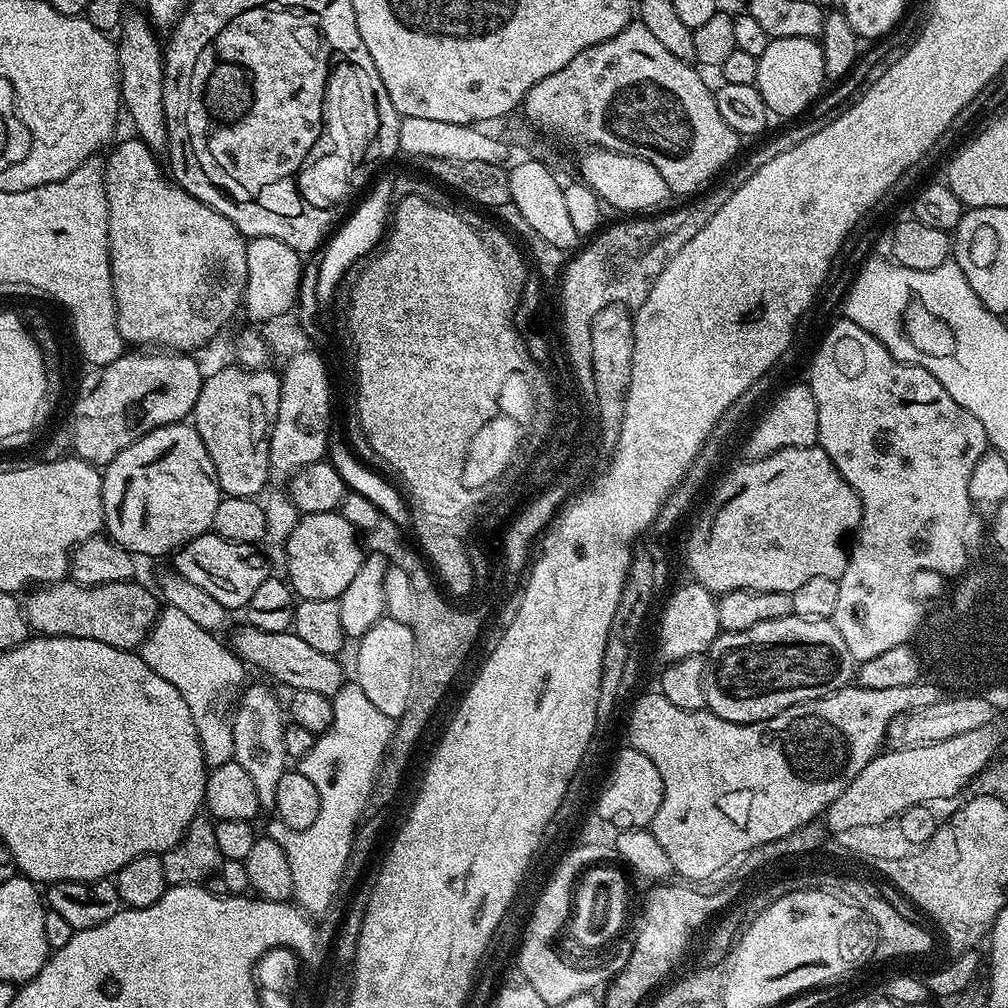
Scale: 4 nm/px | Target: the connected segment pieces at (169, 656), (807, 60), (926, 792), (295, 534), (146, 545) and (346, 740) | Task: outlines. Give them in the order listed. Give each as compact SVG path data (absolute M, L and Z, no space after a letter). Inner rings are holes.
M165 607L157 615L155 626L138 649L146 666L150 666L154 674L162 674L162 678L166 678L166 682L170 682L170 686L182 694L186 706L190 706L190 718L194 718L198 738L202 742L204 763L209 769L233 763L232 721L227 715L224 717L224 699L228 692L235 693L245 683L244 661L220 639L219 635L202 630L198 622L186 618L182 610Z
M778 38L769 40L766 50L758 58L756 89L762 94L769 113L776 116L796 116L816 100L826 86L823 54L816 40L810 38Z
M993 722L980 726L978 730L966 730L966 734L954 734L954 738L946 738L946 742L934 742L930 746L914 746L913 748L893 748L881 751L872 761L861 770L838 794L826 813L826 824L833 833L842 833L854 826L870 826L873 820L882 820L884 816L892 815L897 808L911 804L913 800L925 800L925 797L945 796L955 792L956 788L967 789L969 782L964 779L968 776L972 781L990 763L997 759L999 750L1004 744L1004 728L1000 722Z
M339 511L322 514L303 513L286 542L288 571L286 579L300 600L326 598L339 600L350 586L358 566L362 566L366 555L357 528L351 525Z
M188 422L167 424L154 429L150 434L138 438L114 462L102 468L102 510L104 511L104 528L115 544L135 554L143 556L164 556L175 553L189 544L194 538L209 531L214 522L214 510L222 499L220 483L216 480L214 462L198 438L198 430Z
M346 682L331 697L334 718L332 725L324 732L319 733L310 750L298 762L298 770L318 786L318 798L320 809L318 818L314 818L311 826L306 830L290 830L279 818L272 818L268 824L267 839L278 842L278 846L284 848L286 858L290 862L290 874L292 875L292 887L294 889L294 900L297 905L309 917L319 918L327 914L330 904L338 894L339 884L343 880L344 871L353 849L353 840L356 837L358 825L365 815L364 807L369 807L372 799L372 788L376 784L376 773L380 771L380 761L386 756L388 745L392 742L394 722L366 694L355 682Z

